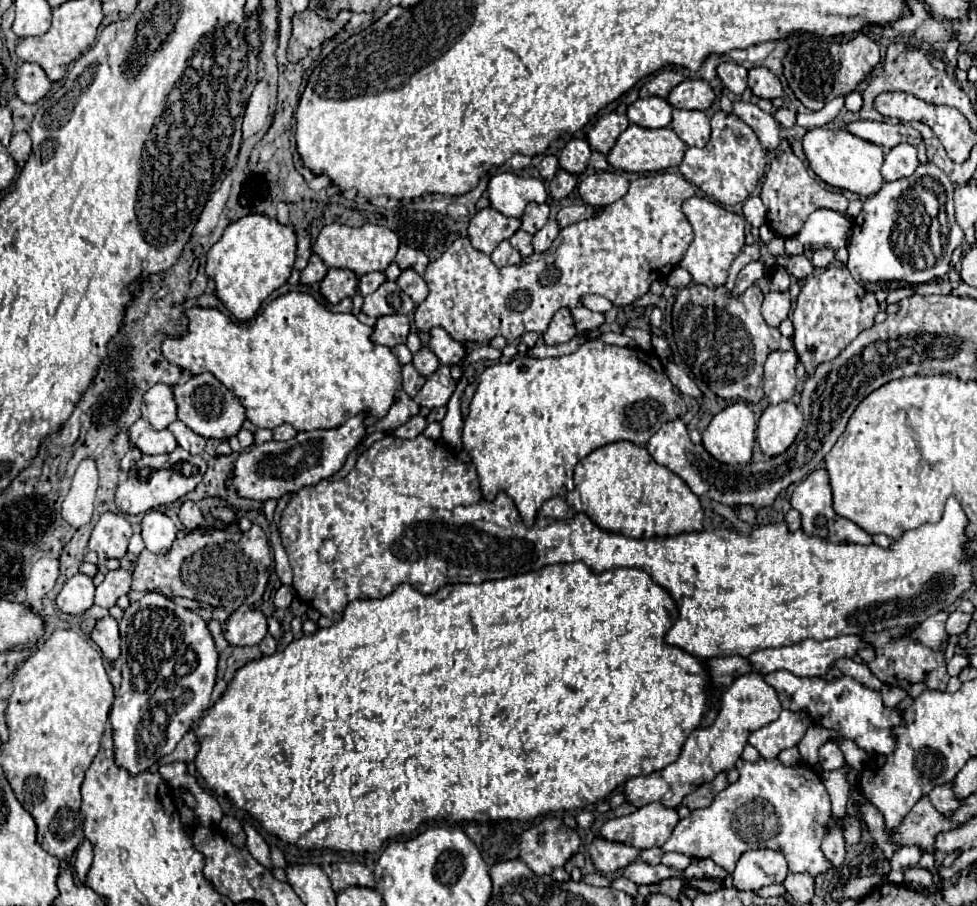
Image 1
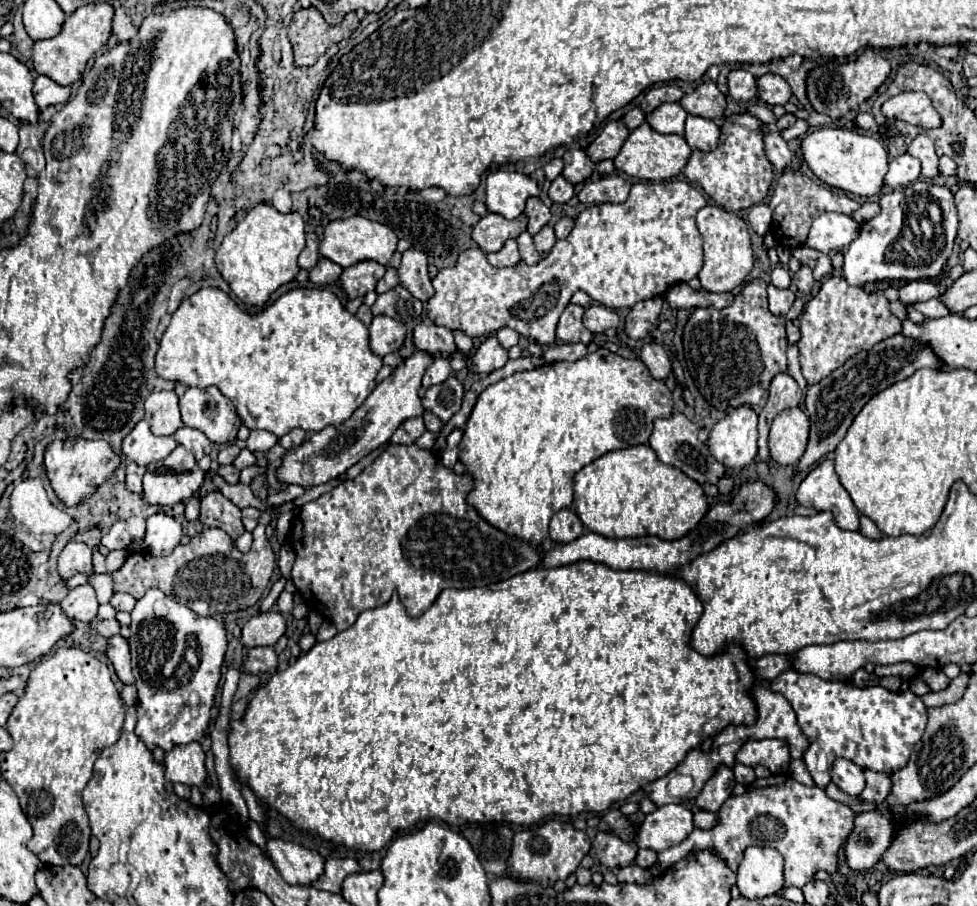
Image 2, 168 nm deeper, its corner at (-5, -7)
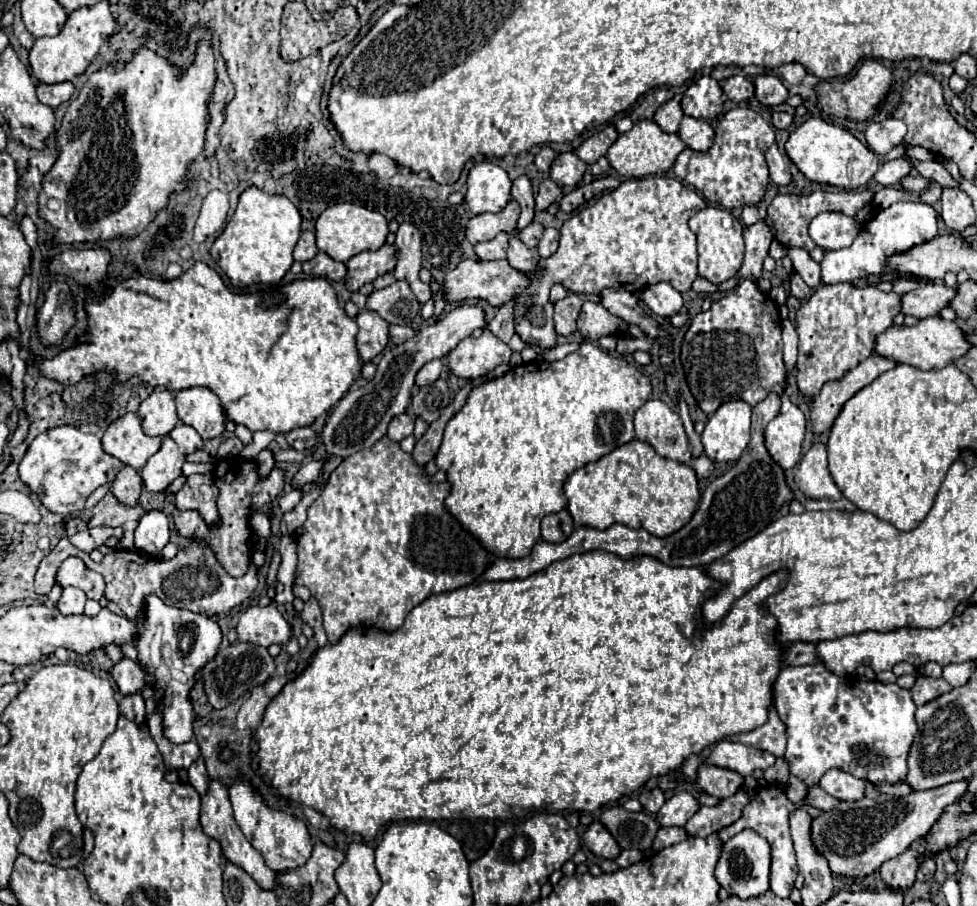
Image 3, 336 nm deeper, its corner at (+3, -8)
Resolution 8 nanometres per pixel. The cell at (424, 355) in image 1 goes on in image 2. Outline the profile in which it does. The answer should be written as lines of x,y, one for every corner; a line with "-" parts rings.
434,357
430,367
426,369
424,377
422,377
422,387
428,389
432,385
438,385
442,381
446,381
450,375
450,361
444,357

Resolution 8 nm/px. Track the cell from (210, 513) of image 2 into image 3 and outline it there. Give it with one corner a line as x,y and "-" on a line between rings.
226,456
216,460
214,464
214,484
220,490
218,496
218,512
220,512
220,526
208,528
206,522
196,514
196,510
178,510
174,508
174,524
180,536
202,540
214,552
216,560
224,566
230,576
244,576
250,566
250,552
252,552
252,532
250,532
250,516
254,512
262,512
272,518
272,502
284,490
284,470
272,468
266,478
258,474
258,462
246,460
242,456

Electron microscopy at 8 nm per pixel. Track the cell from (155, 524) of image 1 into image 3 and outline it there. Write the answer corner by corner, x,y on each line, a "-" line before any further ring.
160,510
146,512
140,518
134,538
136,538
138,550
142,550
148,556
158,556
170,538
170,526
168,526
166,514

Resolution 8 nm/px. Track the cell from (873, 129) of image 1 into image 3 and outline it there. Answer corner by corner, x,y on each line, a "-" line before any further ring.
916,160
914,166
916,166
916,170
918,170
920,176
938,182
938,184
944,186
944,188
956,188
956,186
958,186
958,180
952,178
952,176
948,174
948,170
946,170
940,162
934,162
934,160
930,160
930,162
918,162
918,160

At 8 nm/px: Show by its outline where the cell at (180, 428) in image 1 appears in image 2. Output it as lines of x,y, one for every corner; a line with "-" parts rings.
182,427
182,429
178,429
178,431
174,433
174,439
176,439
180,445
184,445
190,453
194,453
196,459
202,459
202,457
208,455
210,449
212,449
212,443
208,441
208,437
206,437
202,431
192,429
192,427

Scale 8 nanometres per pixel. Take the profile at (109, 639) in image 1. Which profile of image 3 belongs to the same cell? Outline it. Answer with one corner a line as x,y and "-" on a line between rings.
128,658
114,664
112,678
116,680
116,684
118,684
118,688
124,696
126,694
136,694
146,686
146,672
136,662
132,662

